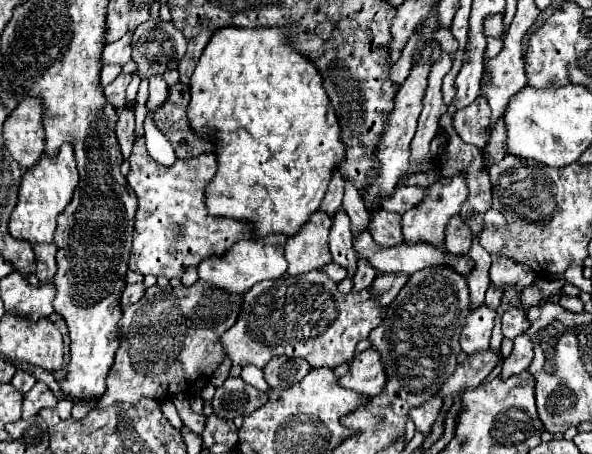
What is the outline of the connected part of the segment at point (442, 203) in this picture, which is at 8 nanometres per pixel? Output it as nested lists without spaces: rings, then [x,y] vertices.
[[[465,177],[461,179],[439,179],[429,187],[429,195],[423,199],[421,205],[413,207],[411,211],[403,213],[401,225],[403,225],[403,237],[405,243],[417,243],[417,241],[429,241],[429,245],[443,245],[445,239],[445,225],[447,221],[459,213],[461,203],[467,199],[467,187]]]

